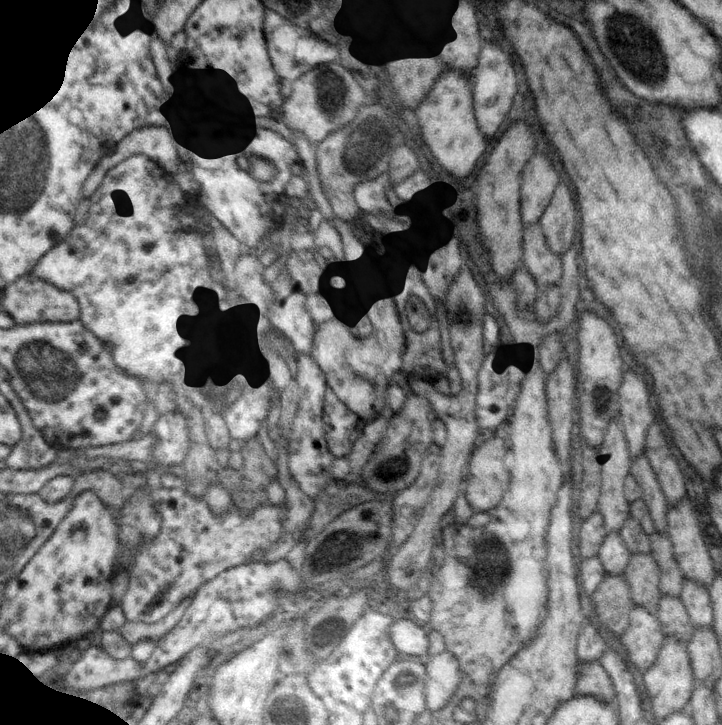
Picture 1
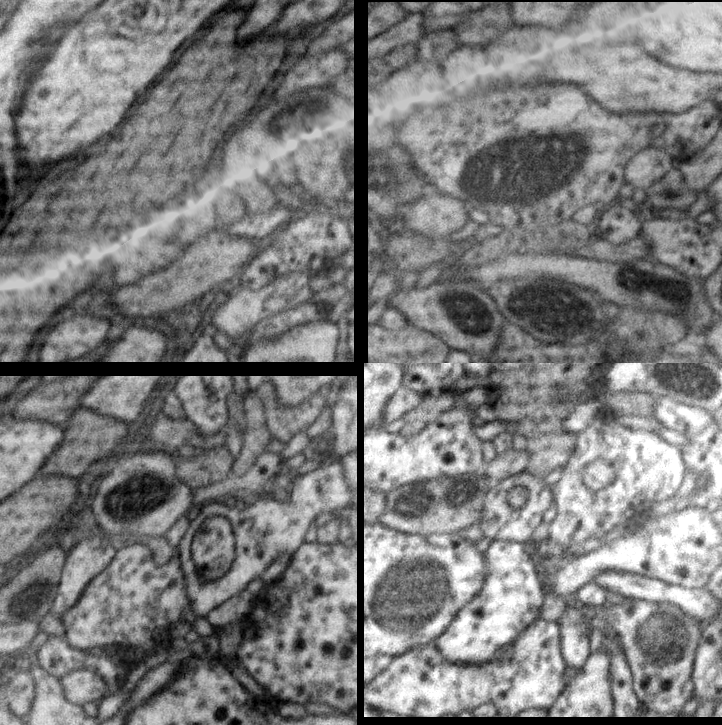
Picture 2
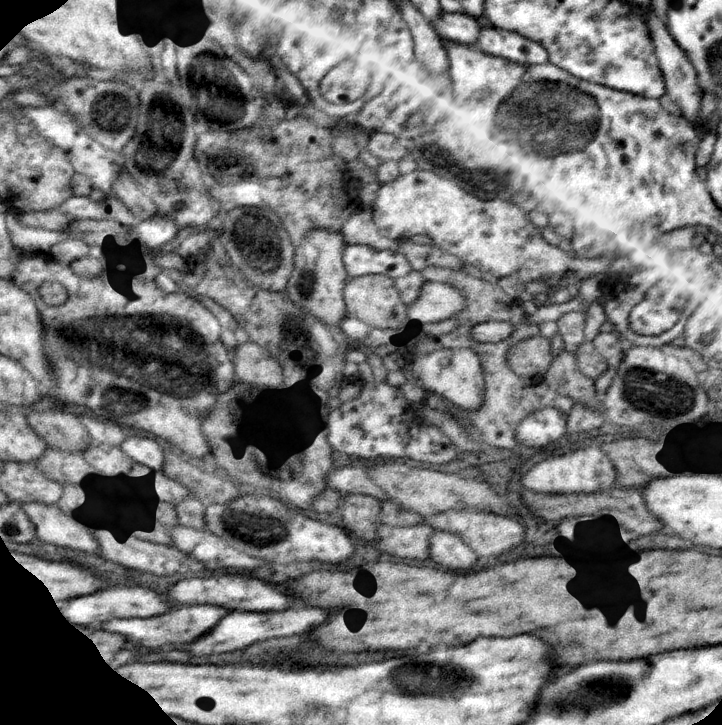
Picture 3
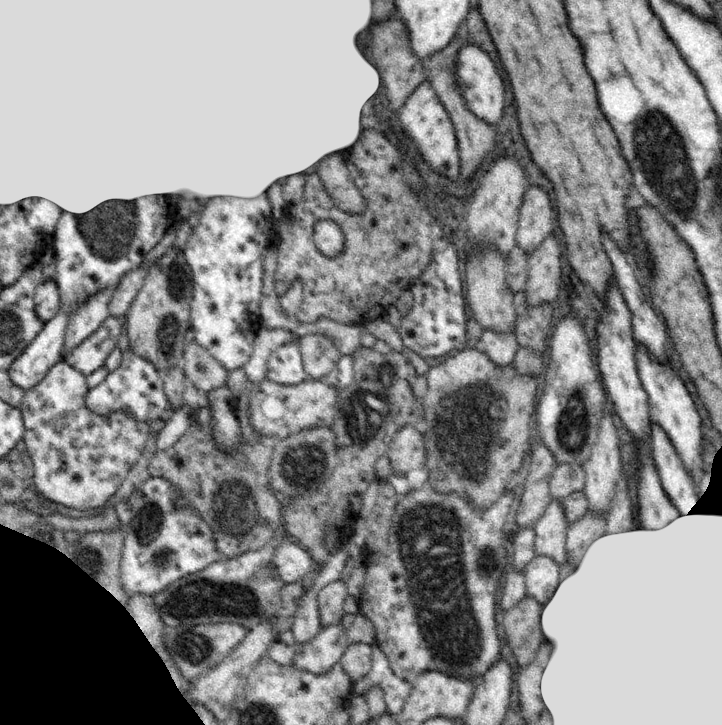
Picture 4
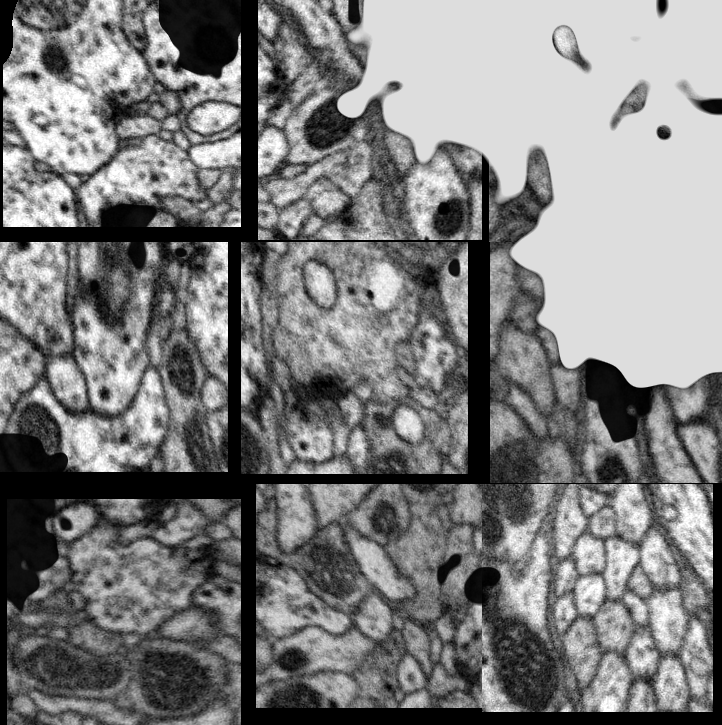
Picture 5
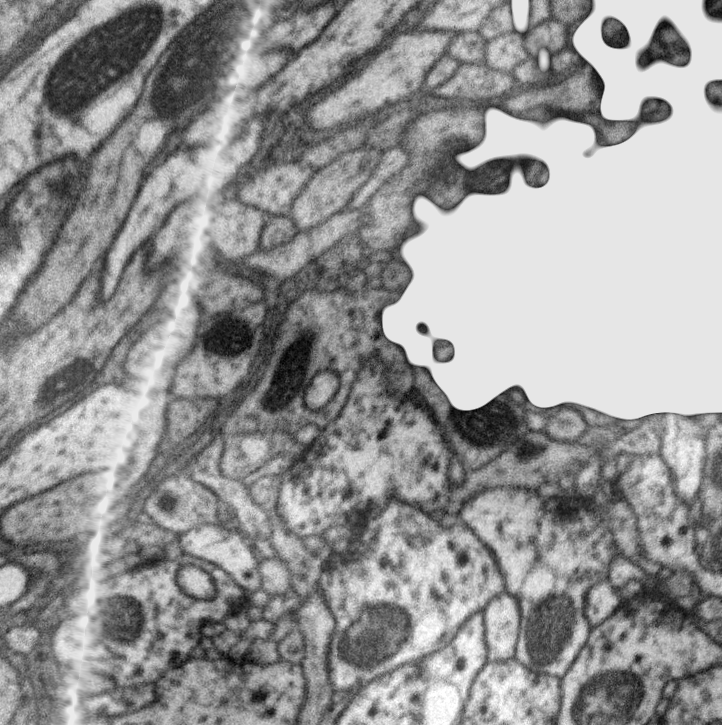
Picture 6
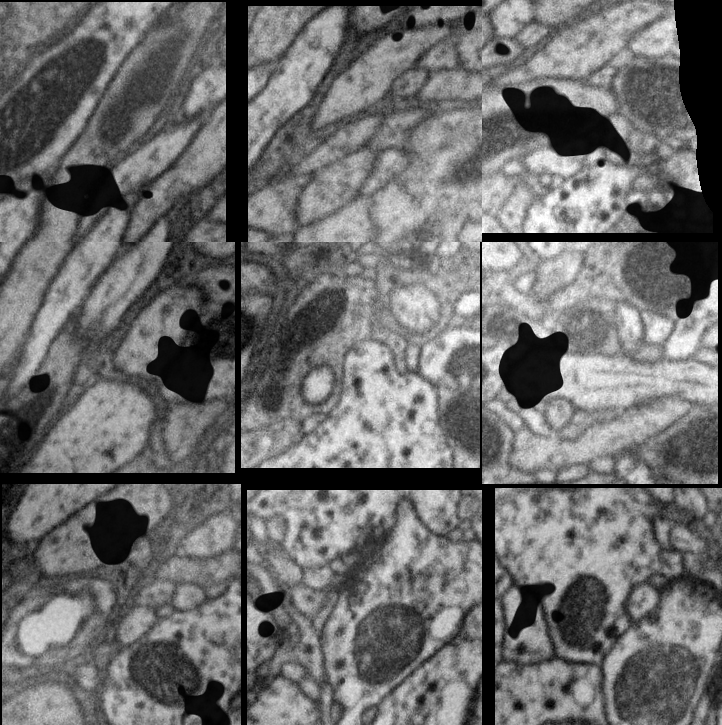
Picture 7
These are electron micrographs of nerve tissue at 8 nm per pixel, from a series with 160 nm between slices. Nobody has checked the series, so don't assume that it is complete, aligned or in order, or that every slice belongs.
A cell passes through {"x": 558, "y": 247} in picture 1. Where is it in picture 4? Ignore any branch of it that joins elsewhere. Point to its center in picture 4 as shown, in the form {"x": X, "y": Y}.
{"x": 534, "y": 222}

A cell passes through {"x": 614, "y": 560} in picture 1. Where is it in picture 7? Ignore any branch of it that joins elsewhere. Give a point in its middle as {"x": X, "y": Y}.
{"x": 514, "y": 15}

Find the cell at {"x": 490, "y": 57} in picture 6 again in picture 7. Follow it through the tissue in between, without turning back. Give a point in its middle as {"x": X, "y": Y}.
{"x": 479, "y": 50}

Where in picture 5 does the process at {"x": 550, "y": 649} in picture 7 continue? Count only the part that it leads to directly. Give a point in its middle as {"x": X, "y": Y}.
{"x": 66, "y": 383}

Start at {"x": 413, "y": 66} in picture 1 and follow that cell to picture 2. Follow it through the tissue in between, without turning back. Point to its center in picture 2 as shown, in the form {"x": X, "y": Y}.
{"x": 89, "y": 436}

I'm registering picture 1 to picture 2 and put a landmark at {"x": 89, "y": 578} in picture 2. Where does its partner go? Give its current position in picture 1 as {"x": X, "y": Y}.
{"x": 259, "y": 35}

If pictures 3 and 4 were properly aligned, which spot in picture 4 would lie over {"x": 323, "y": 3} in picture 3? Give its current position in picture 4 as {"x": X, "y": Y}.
{"x": 55, "y": 462}

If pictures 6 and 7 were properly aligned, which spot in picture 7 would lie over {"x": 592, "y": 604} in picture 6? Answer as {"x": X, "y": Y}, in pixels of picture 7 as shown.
{"x": 623, "y": 588}

